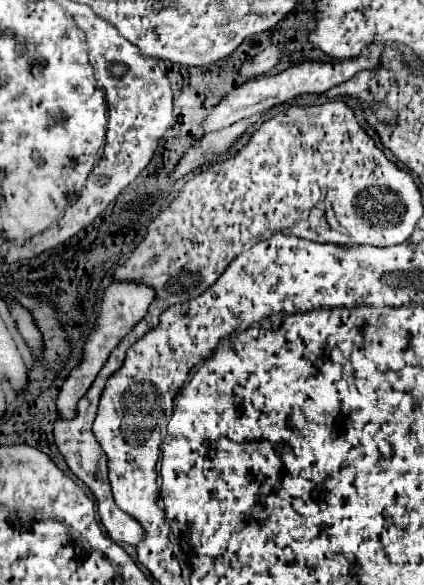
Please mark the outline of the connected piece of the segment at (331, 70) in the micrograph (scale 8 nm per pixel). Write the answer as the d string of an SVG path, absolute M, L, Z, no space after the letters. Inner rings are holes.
M372 43L366 47L366 51L354 59L344 59L344 61L332 61L332 63L320 63L320 61L302 61L302 63L296 63L284 71L280 71L278 75L270 75L270 77L260 77L260 79L252 79L252 81L246 81L238 87L234 87L228 95L224 95L220 99L218 105L214 105L208 113L208 117L202 121L202 129L204 133L210 133L210 131L218 131L218 129L224 129L224 127L230 127L234 125L236 121L242 121L242 119L248 119L248 117L254 117L258 113L264 113L276 105L282 105L282 103L288 103L292 101L294 97L300 97L304 93L308 95L314 95L314 93L326 93L328 89L332 89L334 85L340 85L344 81L348 81L350 77L354 77L358 71L364 71L364 69L378 69L380 67L380 57L382 57L382 51L384 51L384 45L382 43Z

